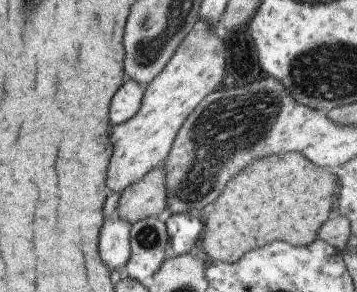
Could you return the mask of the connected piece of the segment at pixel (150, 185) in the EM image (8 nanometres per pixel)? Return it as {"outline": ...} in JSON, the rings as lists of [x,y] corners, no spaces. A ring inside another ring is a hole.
{"outline":[[[161,161],[139,181],[123,189],[115,213],[124,217],[131,225],[145,217],[156,217],[166,207],[165,161]]]}

